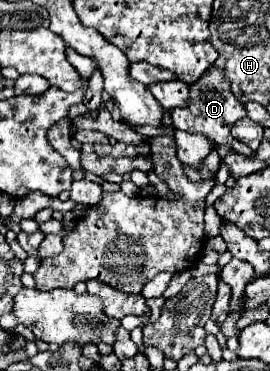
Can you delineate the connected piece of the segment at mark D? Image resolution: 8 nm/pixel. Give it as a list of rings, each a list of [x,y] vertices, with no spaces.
[[[211,66],[197,82],[193,82],[189,86],[189,102],[185,108],[173,108],[171,110],[171,120],[173,120],[173,126],[177,130],[201,132],[201,134],[209,136],[217,146],[229,144],[235,152],[239,152],[243,156],[253,156],[253,152],[241,140],[233,138],[233,134],[231,134],[231,128],[237,122],[237,118],[245,118],[245,116],[247,116],[245,106],[237,98],[233,98],[231,82],[229,82],[225,70],[219,66]]]

